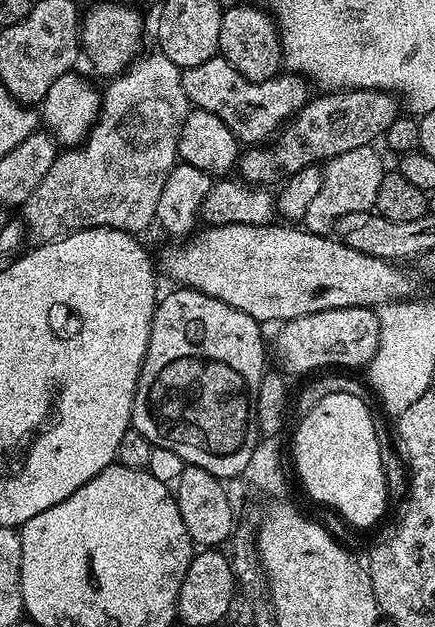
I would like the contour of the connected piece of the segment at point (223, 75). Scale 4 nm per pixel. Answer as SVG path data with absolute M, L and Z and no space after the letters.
M219 55L206 59L206 63L198 63L198 67L183 70L181 79L182 88L186 91L190 105L202 111L210 111L210 115L218 115L218 119L222 119L222 123L230 127L237 142L248 147L259 146L267 142L277 131L283 130L286 122L295 117L297 111L310 100L309 82L295 73L284 71L265 81L251 81L238 75L238 71L234 71L234 67L230 67L230 63Z

